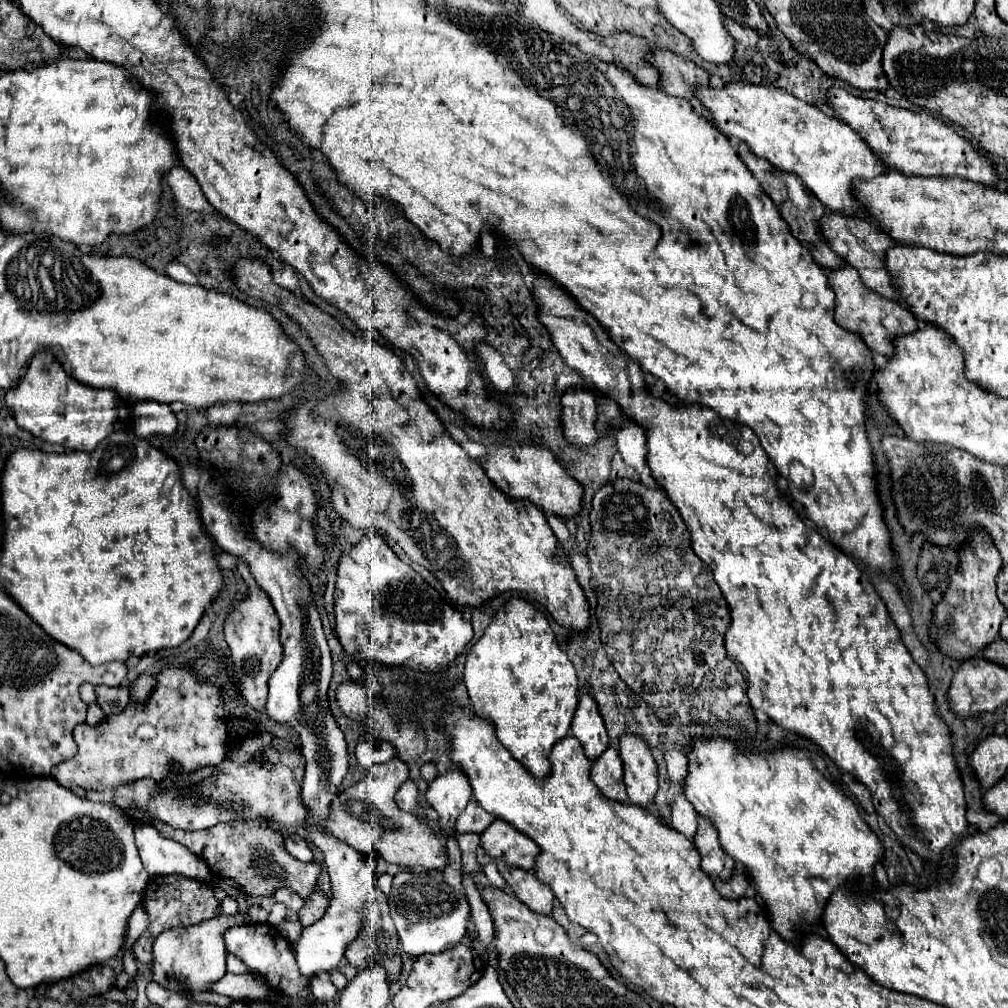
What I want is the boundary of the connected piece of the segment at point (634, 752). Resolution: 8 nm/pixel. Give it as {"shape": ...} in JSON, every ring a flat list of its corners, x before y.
{"shape":[[622,735,620,757,624,761,624,783,630,803,638,807,650,807,658,791,658,773,652,751,640,737]]}

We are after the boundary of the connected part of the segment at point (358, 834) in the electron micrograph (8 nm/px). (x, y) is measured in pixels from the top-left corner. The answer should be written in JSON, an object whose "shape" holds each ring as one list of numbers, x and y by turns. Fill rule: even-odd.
{"shape":[[398,757,386,763,374,765,372,771,362,781,342,791,334,799,332,815,330,815,330,821,326,823,326,829,334,837,346,841,348,845,352,845,354,849,362,853,368,853,368,855,380,853,380,857,388,863,396,863,402,867,420,867,424,871,430,871,430,869,444,871,448,867,448,855,440,837,432,831,432,827,424,819,412,813,400,811,394,803,394,795,398,787,404,781,408,781,408,777,410,777,410,769],[356,805,364,805,364,809,354,809]]}

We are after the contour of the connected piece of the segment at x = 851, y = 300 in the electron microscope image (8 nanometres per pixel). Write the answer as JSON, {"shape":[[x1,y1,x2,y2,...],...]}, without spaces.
{"shape":[[844,267,838,271,832,271,830,275,830,285,836,293,836,321,840,327,848,329,848,331,856,331,864,337,866,345,872,351,878,351,884,357,894,357,894,337,902,335,902,333,912,333,914,329,918,329,918,321,914,321,914,315,898,305,896,301,888,301,882,295,866,289,866,285,862,285,862,279,858,277,858,271,854,267]]}

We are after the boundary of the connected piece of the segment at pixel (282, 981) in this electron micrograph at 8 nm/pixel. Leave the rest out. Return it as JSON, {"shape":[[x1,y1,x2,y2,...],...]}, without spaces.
{"shape":[[246,923,246,925,230,927,224,933,224,943,226,943,226,951,234,953,236,957,240,957,242,963,246,963,248,971,266,977,266,981,272,985,272,989,276,989,292,999,300,999,300,997,310,999,312,997,312,993,306,991,306,981,298,973,298,965,296,965,292,949,290,949,290,943,282,935,278,935,278,931,272,925]]}

